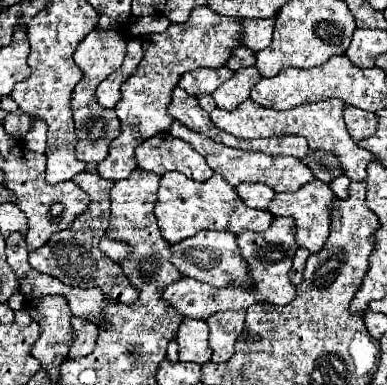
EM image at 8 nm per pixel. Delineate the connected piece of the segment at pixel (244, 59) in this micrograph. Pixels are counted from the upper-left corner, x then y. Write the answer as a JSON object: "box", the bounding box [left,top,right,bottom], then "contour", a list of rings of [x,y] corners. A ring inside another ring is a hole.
{"box":[227,47,255,71],"contour":[[[237,47],[233,51],[233,57],[227,63],[231,71],[237,71],[241,67],[251,67],[251,65],[255,65],[255,53],[249,51],[249,47]]]}

